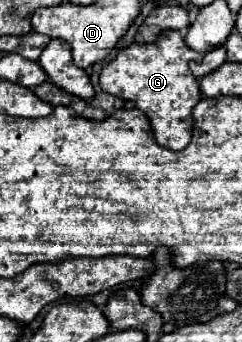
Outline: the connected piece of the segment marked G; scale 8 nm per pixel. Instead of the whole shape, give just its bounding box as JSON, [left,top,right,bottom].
[99,31,203,151]

